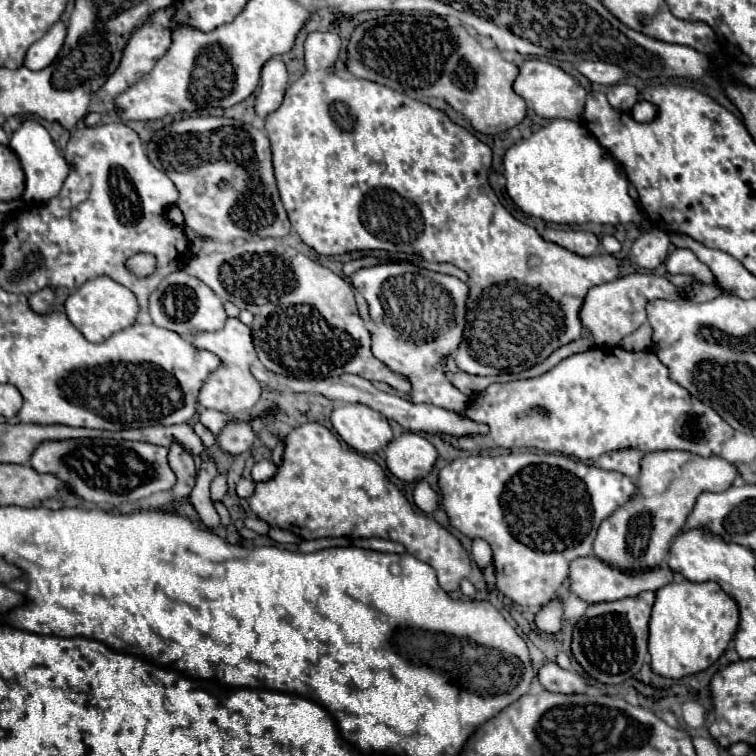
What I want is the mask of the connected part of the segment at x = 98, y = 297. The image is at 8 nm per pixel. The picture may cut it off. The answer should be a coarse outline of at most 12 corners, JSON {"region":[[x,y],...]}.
{"region":[[99,276],[65,300],[89,342],[135,324],[139,304],[123,284]]}

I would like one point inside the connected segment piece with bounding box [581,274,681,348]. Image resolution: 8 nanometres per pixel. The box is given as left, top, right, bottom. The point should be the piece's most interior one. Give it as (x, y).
(613, 310)

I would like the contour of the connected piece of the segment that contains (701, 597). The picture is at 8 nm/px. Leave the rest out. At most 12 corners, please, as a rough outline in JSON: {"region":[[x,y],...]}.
{"region":[[717,582],[655,592],[651,670],[709,668],[739,624]]}

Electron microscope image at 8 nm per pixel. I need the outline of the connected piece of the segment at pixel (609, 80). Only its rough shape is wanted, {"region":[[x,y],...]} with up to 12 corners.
{"region":[[583,60],[577,70],[591,82],[613,86],[623,70],[609,62]]}

